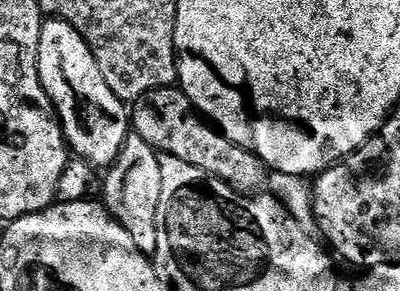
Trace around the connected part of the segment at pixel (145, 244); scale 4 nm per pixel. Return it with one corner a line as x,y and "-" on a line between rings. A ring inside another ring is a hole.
133,134
127,136
120,154
105,173
102,185
106,209
124,230
128,230
132,242
136,242
136,250
151,258
156,254
156,210
160,210
159,155
148,142
144,142
144,138

